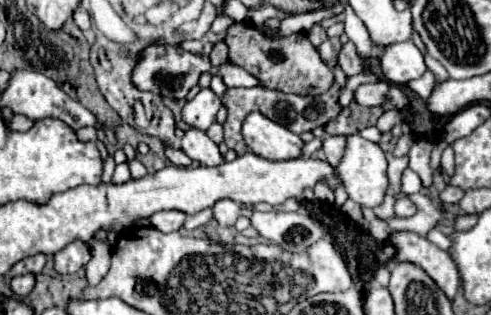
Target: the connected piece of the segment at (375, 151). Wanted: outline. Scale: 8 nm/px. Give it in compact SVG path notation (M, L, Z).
M354 133L354 135L346 137L346 149L342 153L342 159L340 159L336 171L338 171L340 179L344 181L344 189L352 201L356 201L358 205L376 207L382 203L382 197L386 193L386 187L388 187L386 167L388 167L388 161L386 161L386 155L380 149L380 145L366 141L358 133Z

